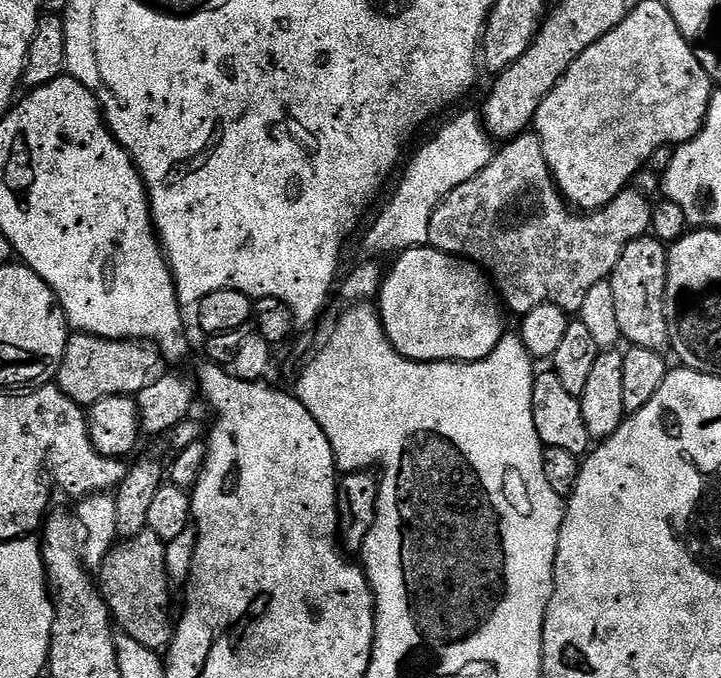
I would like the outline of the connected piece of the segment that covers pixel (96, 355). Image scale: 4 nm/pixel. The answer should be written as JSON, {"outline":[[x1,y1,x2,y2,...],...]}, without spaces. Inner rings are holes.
{"outline":[[85,332,69,335,66,354,55,383,75,404,87,410,102,398,131,396,135,398,146,386,154,386,158,378,166,375,166,362,155,344,142,340,107,340]]}

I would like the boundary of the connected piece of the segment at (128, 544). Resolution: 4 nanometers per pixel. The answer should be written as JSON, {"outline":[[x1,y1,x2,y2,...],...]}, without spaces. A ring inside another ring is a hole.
{"outline":[[142,531,136,537,121,539,98,569,100,596,112,614,115,627,123,635,134,638,134,642,151,649,160,646,156,644,171,644,174,631,174,585,168,579,164,545,165,541,160,540,158,534]]}

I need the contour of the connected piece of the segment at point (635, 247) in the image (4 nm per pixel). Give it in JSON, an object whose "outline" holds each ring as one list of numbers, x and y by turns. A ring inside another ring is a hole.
{"outline":[[651,234,639,236,622,250,618,266,614,266,610,283,614,290,614,307,618,330,629,345,663,353,669,347,666,322,666,274,668,248]]}

